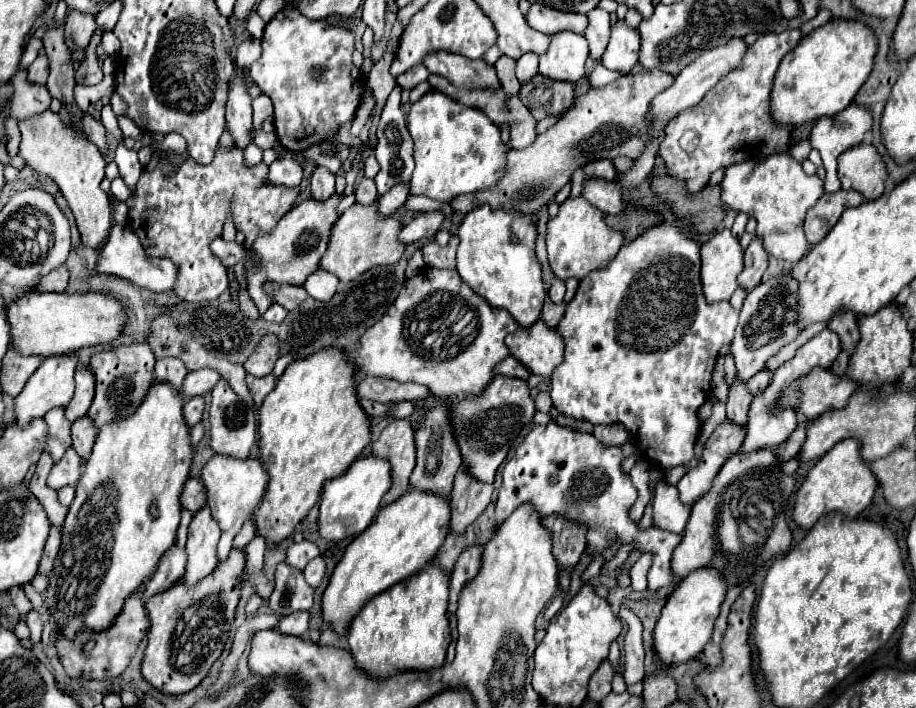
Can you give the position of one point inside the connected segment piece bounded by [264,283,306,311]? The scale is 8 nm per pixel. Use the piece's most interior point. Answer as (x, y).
(290, 297)

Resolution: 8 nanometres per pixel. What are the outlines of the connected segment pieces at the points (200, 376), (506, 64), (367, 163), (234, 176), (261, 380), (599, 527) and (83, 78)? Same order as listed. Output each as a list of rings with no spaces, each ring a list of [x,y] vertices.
[[[198,369],[198,371],[190,371],[182,383],[182,397],[192,399],[196,395],[204,395],[210,393],[212,387],[216,385],[216,381],[220,379],[220,375],[212,369]]]
[[[500,57],[494,65],[496,73],[498,73],[498,79],[502,83],[502,87],[508,91],[508,93],[516,93],[520,89],[520,81],[516,79],[516,61],[512,61],[510,57]]]
[[[375,146],[372,147],[370,155],[364,160],[364,174],[368,178],[374,178],[380,170],[380,165],[375,159]]]
[[[236,147],[218,149],[210,165],[200,165],[192,163],[192,159],[186,159],[178,173],[170,179],[166,179],[158,167],[150,173],[142,173],[136,193],[142,193],[140,205],[144,207],[144,221],[142,225],[132,227],[146,233],[146,255],[166,257],[176,265],[178,277],[174,291],[180,299],[190,303],[212,301],[218,299],[218,295],[226,289],[226,267],[210,251],[210,243],[222,235],[222,225],[230,205],[234,211],[236,229],[244,233],[248,247],[252,247],[252,239],[256,239],[260,231],[272,229],[280,217],[290,211],[300,189],[262,185],[266,173],[268,167],[264,163],[244,167],[244,153]]]
[[[246,375],[246,385],[252,393],[254,405],[260,407],[264,397],[276,387],[276,377],[274,375],[266,375],[266,377],[254,377],[254,375]]]
[[[550,421],[548,425],[534,425],[532,427],[532,431],[524,437],[524,441],[522,441],[522,445],[516,449],[516,453],[514,453],[514,457],[504,465],[504,469],[502,469],[502,487],[500,487],[500,491],[498,491],[498,497],[496,497],[496,515],[494,515],[494,529],[498,529],[510,515],[512,515],[512,511],[516,509],[516,507],[520,507],[522,503],[530,503],[536,511],[538,511],[538,515],[564,515],[564,519],[568,519],[568,521],[572,521],[572,523],[578,523],[578,525],[584,525],[586,527],[586,541],[588,541],[588,547],[586,547],[586,551],[590,553],[590,555],[602,555],[604,557],[604,561],[610,561],[610,559],[614,559],[616,557],[616,553],[620,551],[620,547],[624,547],[624,545],[632,545],[632,551],[638,551],[638,553],[652,553],[652,565],[650,565],[650,569],[648,569],[648,591],[658,591],[660,587],[676,587],[676,579],[672,577],[672,573],[670,573],[670,557],[672,557],[672,551],[674,551],[674,547],[682,541],[682,533],[670,533],[670,531],[664,531],[664,529],[660,529],[660,527],[656,527],[654,523],[650,525],[650,527],[640,527],[640,523],[638,521],[632,521],[632,517],[630,517],[630,509],[632,509],[632,505],[636,503],[636,499],[638,499],[638,491],[636,491],[636,487],[632,485],[632,479],[630,479],[630,475],[628,473],[624,473],[622,471],[622,467],[620,467],[620,463],[622,463],[622,459],[624,459],[624,455],[622,455],[622,449],[620,447],[608,447],[608,445],[604,445],[604,443],[600,443],[592,433],[580,433],[580,431],[570,431],[570,429],[566,429],[566,427],[560,427],[560,425],[556,425],[554,421]]]
[[[101,29],[94,31],[90,43],[86,48],[86,59],[81,63],[79,69],[75,72],[76,84],[91,86],[102,81],[104,76],[96,55],[96,48],[97,45],[99,45],[102,33],[103,31]]]

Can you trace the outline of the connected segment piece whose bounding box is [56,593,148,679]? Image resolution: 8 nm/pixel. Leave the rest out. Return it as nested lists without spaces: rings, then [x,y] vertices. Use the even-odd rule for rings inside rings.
[[[136,593],[126,599],[124,611],[116,617],[112,629],[106,629],[100,633],[84,631],[84,633],[78,633],[78,637],[72,641],[58,635],[56,637],[58,655],[60,655],[60,661],[66,669],[66,673],[72,679],[114,679],[128,667],[128,663],[130,663],[138,643],[146,635],[146,631],[148,631],[148,615],[144,611],[144,601],[140,599],[140,593]],[[86,641],[94,641],[94,649],[88,655],[82,653],[82,647]]]

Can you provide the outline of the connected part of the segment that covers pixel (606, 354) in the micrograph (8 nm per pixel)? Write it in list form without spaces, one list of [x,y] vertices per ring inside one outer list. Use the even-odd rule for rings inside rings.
[[[674,225],[652,227],[644,235],[636,237],[632,243],[620,247],[620,251],[616,253],[616,257],[610,261],[610,265],[606,269],[594,271],[592,275],[588,275],[586,279],[580,281],[580,287],[578,287],[574,299],[568,303],[564,317],[556,327],[556,331],[562,335],[562,339],[566,343],[566,357],[560,363],[560,367],[554,371],[552,381],[550,381],[552,383],[550,385],[552,403],[560,413],[574,417],[574,419],[590,421],[592,425],[622,423],[638,441],[642,455],[648,461],[658,463],[658,467],[662,467],[662,469],[672,469],[676,465],[690,463],[696,457],[694,455],[694,443],[696,443],[696,437],[700,433],[700,421],[696,417],[696,411],[710,397],[710,379],[712,379],[716,359],[720,355],[720,349],[732,341],[736,323],[738,323],[738,311],[734,311],[728,301],[720,301],[720,303],[710,305],[704,299],[702,285],[700,285],[700,245],[696,241],[688,241],[686,231],[682,231]]]

